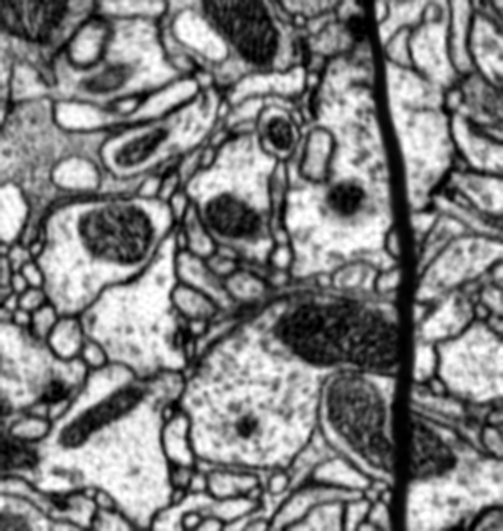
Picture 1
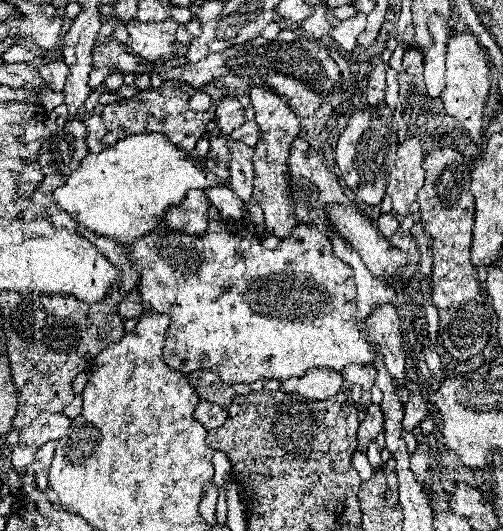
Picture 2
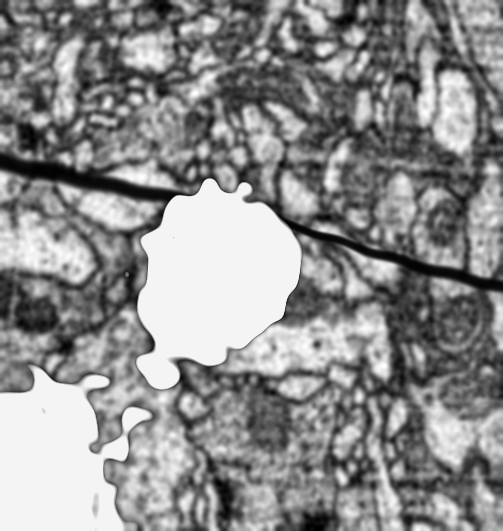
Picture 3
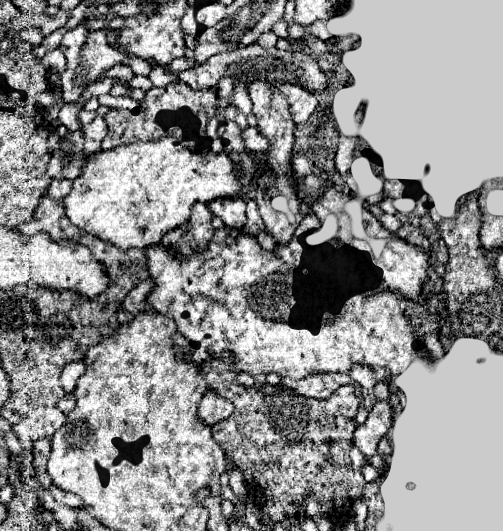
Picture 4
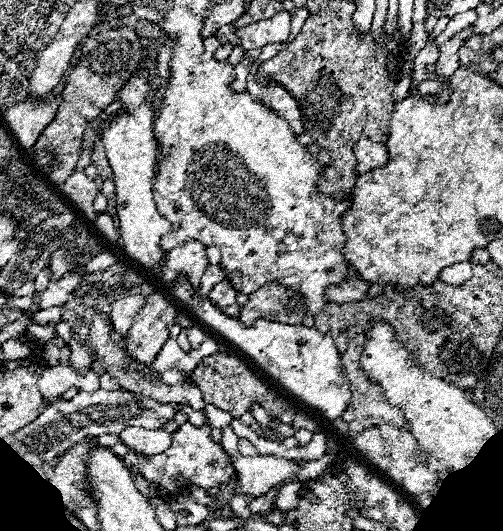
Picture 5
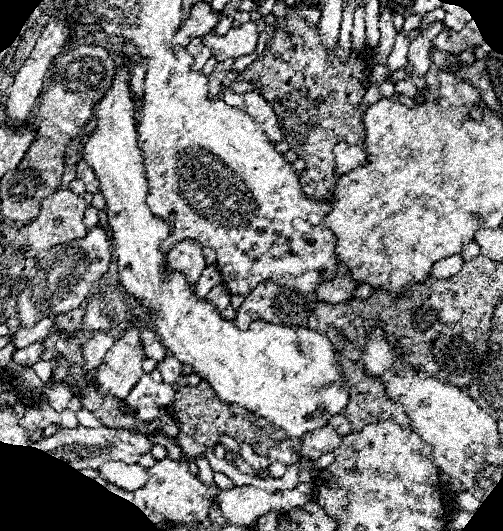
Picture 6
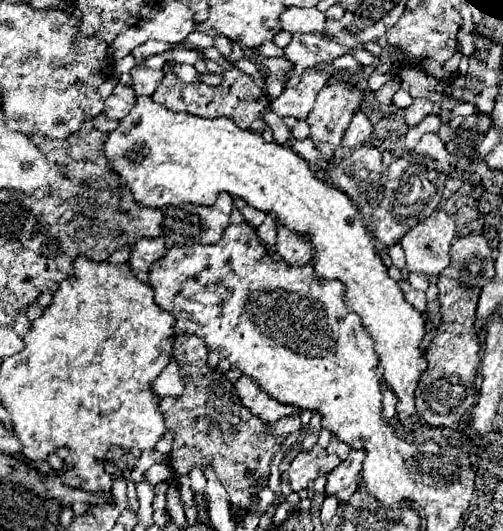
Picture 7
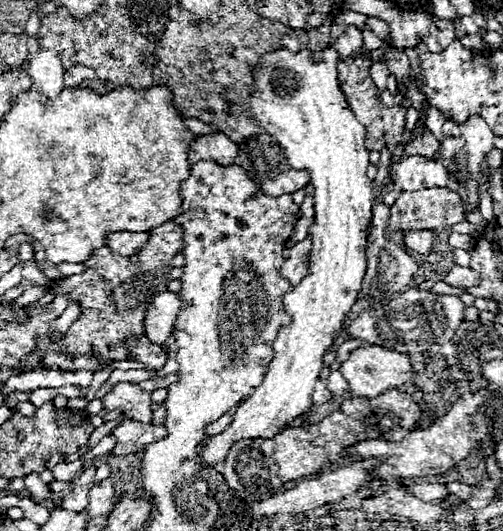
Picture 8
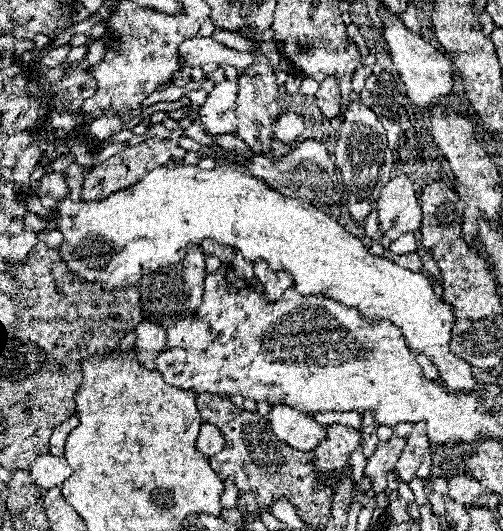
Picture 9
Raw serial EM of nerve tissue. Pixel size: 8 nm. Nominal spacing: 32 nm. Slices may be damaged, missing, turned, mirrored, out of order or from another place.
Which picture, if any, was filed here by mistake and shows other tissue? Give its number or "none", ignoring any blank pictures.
1

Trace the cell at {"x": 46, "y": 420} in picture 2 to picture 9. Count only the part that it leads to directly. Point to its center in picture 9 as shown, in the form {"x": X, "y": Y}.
{"x": 49, "y": 472}

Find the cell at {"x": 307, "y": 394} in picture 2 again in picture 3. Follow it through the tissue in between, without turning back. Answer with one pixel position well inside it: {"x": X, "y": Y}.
{"x": 300, "y": 389}

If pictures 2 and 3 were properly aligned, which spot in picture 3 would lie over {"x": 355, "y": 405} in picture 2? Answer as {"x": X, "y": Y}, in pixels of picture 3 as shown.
{"x": 335, "y": 407}

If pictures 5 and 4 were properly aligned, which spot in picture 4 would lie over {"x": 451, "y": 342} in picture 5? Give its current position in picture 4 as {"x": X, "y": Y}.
{"x": 31, "y": 318}

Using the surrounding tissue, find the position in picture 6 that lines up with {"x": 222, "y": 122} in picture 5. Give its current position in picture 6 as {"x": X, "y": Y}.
{"x": 202, "y": 131}

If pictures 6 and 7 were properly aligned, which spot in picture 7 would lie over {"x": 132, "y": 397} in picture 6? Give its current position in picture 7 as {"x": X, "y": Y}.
{"x": 311, "y": 95}

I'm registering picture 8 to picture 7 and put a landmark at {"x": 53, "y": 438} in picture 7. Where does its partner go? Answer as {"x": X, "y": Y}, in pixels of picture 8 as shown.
{"x": 0, "y": 186}

